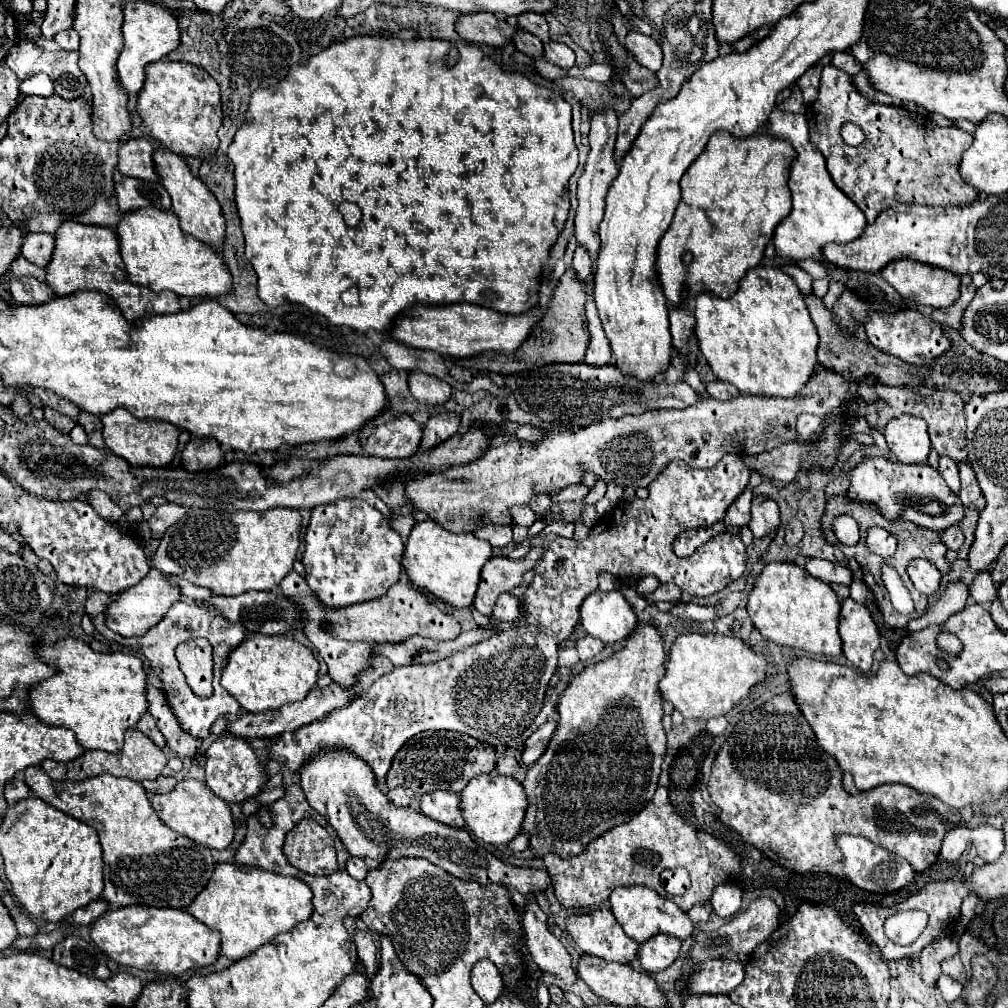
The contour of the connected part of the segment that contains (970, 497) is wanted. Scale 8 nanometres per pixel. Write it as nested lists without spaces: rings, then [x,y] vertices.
[[[958,463],[960,469],[960,481],[962,481],[962,489],[960,489],[960,501],[966,507],[976,507],[982,509],[984,507],[984,495],[980,491],[980,485],[976,483],[976,475],[972,471],[972,467],[968,463]]]

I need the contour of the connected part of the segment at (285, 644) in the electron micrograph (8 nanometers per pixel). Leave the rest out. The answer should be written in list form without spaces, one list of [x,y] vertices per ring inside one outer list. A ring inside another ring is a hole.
[[[246,633],[244,641],[228,657],[228,663],[222,669],[220,685],[240,703],[244,711],[264,713],[280,709],[288,703],[304,701],[318,681],[316,673],[318,661],[312,651],[290,635],[268,637],[262,633]]]

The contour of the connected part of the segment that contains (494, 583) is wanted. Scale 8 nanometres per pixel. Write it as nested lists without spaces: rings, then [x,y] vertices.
[[[532,549],[520,561],[510,561],[506,557],[492,557],[484,565],[476,599],[474,599],[474,609],[480,611],[482,615],[490,615],[498,595],[514,589],[522,581],[522,575],[536,565],[540,553],[542,549]]]

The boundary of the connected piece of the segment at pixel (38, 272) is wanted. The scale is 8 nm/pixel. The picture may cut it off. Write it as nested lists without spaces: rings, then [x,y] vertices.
[[[22,255],[8,267],[6,277],[8,277],[8,279],[14,279],[14,277],[20,277],[20,275],[34,275],[36,279],[44,281],[44,269],[40,269],[40,267],[36,267],[36,265],[30,265]]]

